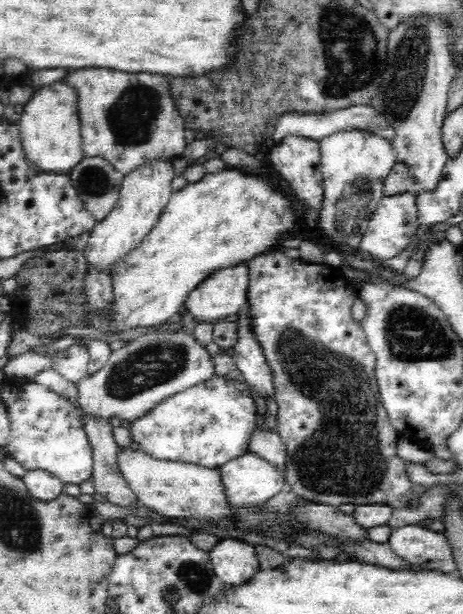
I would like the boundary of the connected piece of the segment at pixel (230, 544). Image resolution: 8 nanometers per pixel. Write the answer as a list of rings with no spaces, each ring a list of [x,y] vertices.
[[[226,538],[219,539],[214,548],[209,552],[217,578],[223,584],[239,585],[249,582],[258,571],[261,571],[254,546],[244,541]]]

